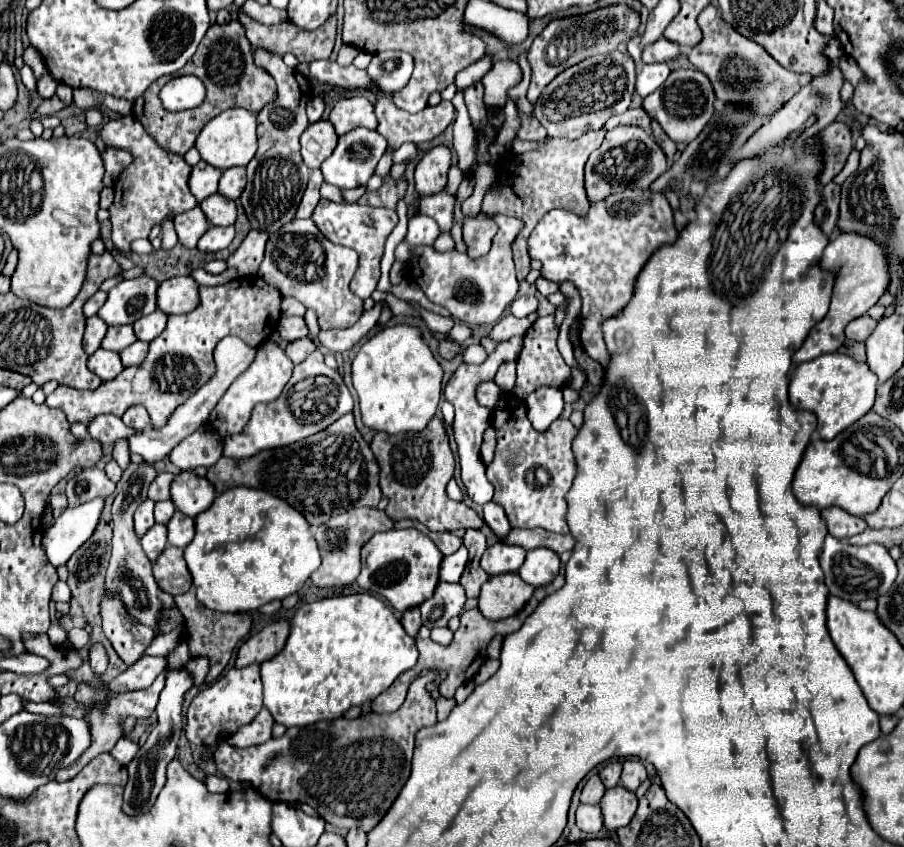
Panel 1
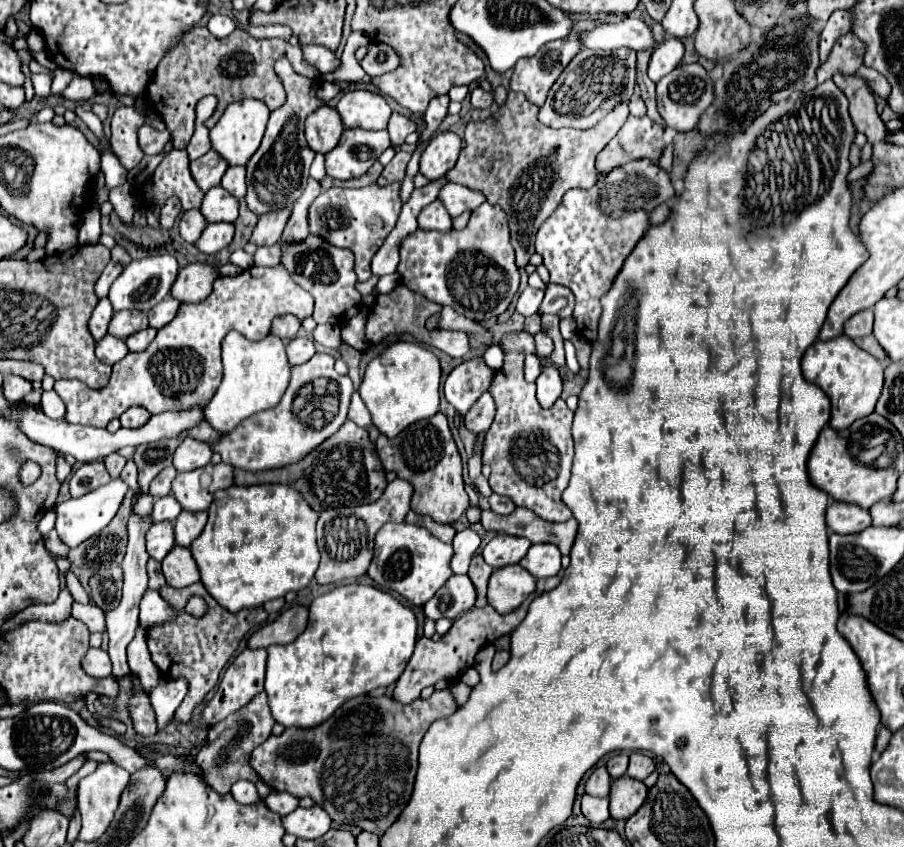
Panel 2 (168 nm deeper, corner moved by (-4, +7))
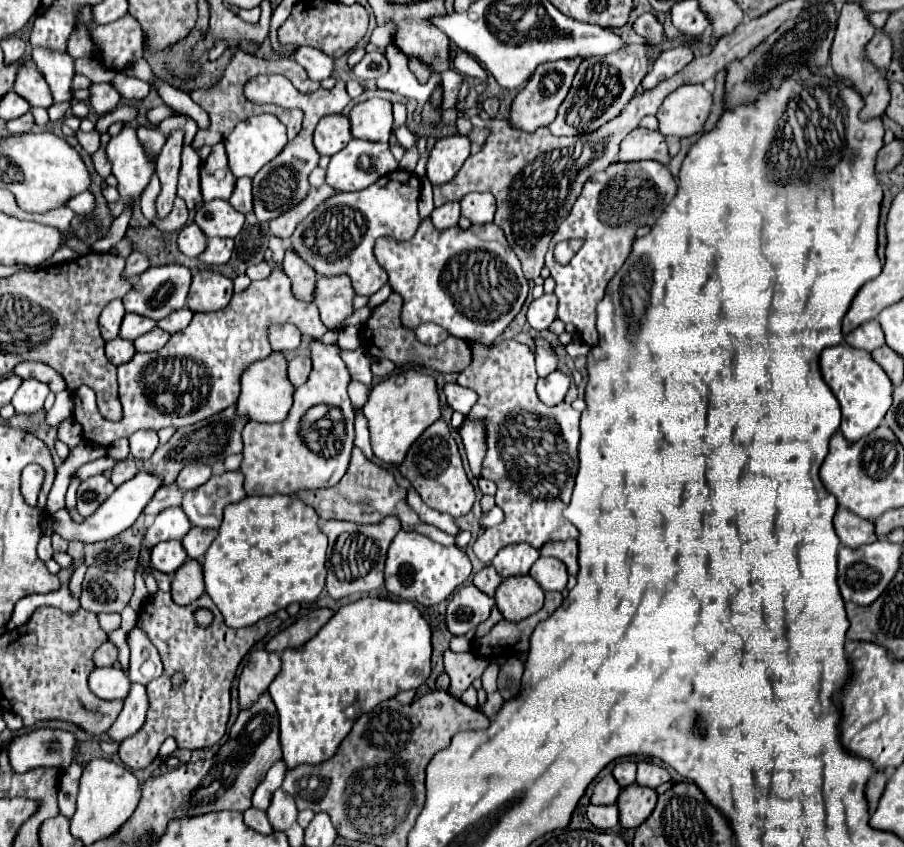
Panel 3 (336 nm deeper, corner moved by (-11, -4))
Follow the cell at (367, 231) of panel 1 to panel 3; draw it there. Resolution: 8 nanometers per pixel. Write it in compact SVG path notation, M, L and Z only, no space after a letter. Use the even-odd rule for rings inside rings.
M394 170L366 190L352 194L338 192L322 202L298 224L286 244L308 262L318 276L330 278L346 274L352 280L356 294L372 296L388 282L388 274L374 258L374 244L382 236L394 236L396 240L408 240L414 236L420 224L418 198L420 178L414 172Z

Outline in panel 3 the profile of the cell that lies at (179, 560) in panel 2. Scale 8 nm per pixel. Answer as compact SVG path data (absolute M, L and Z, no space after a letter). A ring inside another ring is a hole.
M186 560L172 576L172 600L178 606L188 606L204 594L202 564L198 560Z

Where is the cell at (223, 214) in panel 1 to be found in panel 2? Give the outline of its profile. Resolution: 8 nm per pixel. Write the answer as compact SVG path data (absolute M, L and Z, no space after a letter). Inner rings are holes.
M219 185L219 187L213 187L205 193L205 199L201 203L201 213L205 215L205 219L209 223L217 223L217 221L233 223L239 213L239 203L231 193L227 193Z

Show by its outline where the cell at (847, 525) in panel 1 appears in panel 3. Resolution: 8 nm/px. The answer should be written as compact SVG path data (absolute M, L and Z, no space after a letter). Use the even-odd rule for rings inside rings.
M842 508L834 516L834 530L842 546L848 546L848 548L860 548L876 540L874 524L870 520L864 520L854 512L842 510Z

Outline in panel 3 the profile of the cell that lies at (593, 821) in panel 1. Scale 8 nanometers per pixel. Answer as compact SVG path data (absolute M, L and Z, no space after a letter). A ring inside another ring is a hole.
M610 804L610 806L588 806L588 820L600 828L600 830L610 830L614 826L618 826L618 806Z

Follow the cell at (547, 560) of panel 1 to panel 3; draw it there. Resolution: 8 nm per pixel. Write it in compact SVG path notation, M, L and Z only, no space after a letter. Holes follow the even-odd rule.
M540 556L536 560L536 564L530 568L530 576L546 592L548 590L562 592L566 588L566 580L568 580L566 566L562 562L558 562L558 558L544 558L544 556Z

